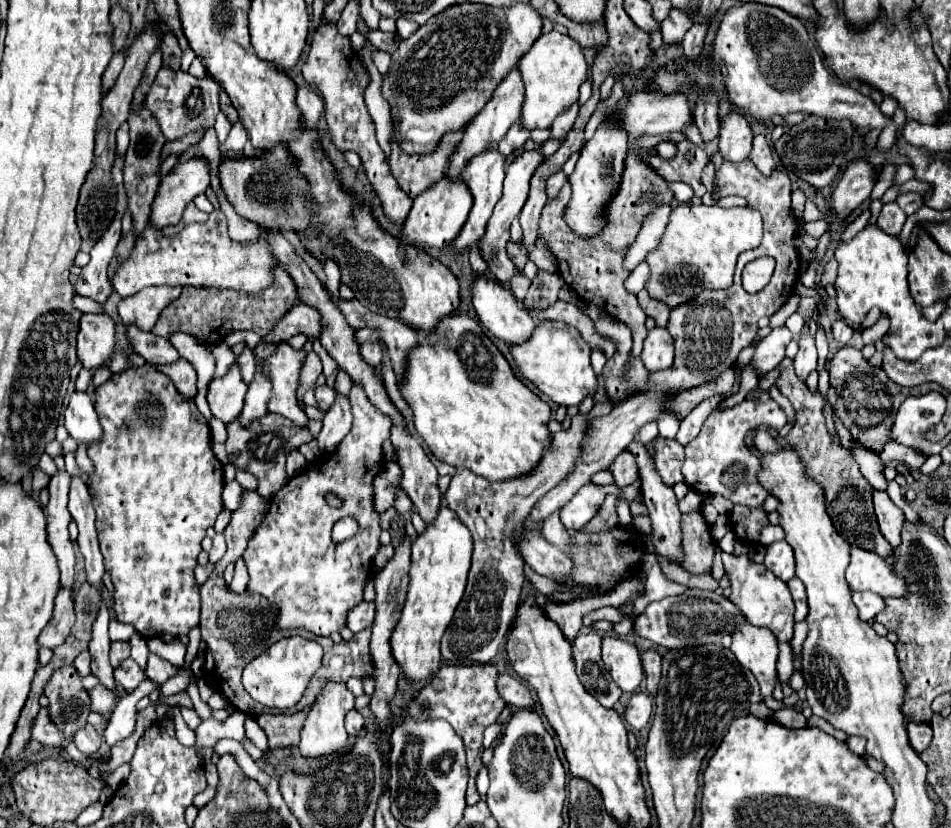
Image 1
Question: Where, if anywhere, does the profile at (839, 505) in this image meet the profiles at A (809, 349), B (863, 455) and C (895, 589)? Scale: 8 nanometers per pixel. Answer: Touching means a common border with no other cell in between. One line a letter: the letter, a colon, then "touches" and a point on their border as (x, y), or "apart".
A: touches (795, 372)
B: touches (859, 468)
C: touches (870, 550)

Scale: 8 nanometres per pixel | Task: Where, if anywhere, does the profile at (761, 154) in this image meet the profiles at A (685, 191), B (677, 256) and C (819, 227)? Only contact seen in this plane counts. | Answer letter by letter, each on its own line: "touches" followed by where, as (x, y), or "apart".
A: apart
B: apart
C: apart

